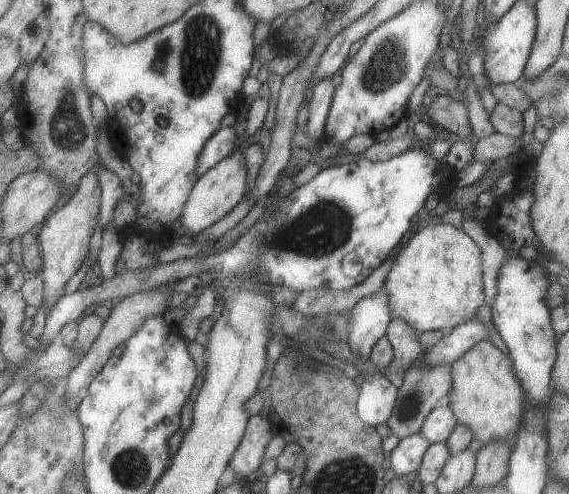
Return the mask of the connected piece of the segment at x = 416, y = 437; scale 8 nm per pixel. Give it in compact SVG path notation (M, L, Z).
M421 432L400 439L398 446L388 455L395 477L418 474L429 446L428 440L422 436Z

